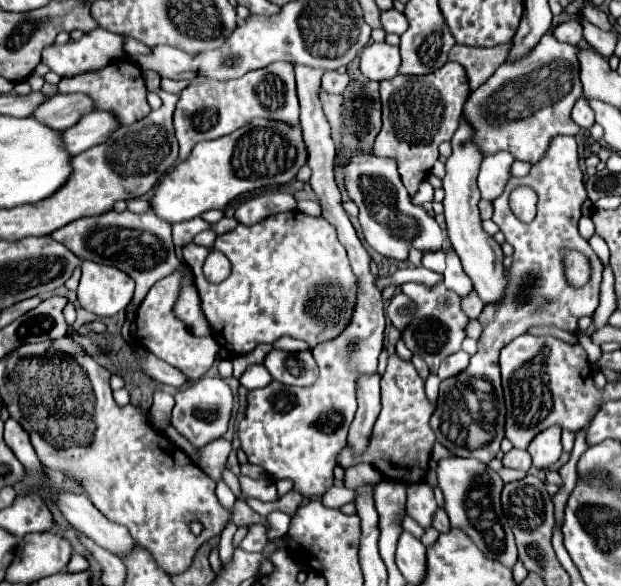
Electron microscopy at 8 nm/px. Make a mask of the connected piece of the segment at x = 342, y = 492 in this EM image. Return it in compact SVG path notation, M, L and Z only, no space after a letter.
M331 487L321 499L325 501L323 505L329 505L331 508L339 509L345 503L355 501L355 491L347 489L347 487Z

